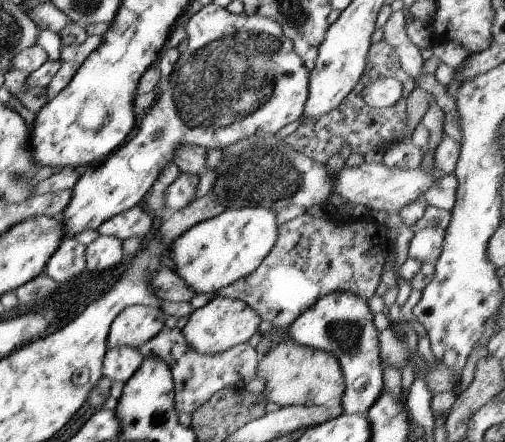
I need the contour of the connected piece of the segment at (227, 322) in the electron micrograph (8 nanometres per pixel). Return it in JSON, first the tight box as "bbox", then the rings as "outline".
{"bbox":[179,296,260,355],"outline":[[[213,296],[203,307],[192,311],[187,322],[179,331],[193,353],[213,355],[247,342],[256,332],[260,323],[257,313],[239,299]]]}

